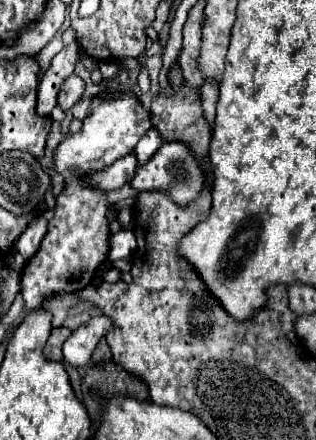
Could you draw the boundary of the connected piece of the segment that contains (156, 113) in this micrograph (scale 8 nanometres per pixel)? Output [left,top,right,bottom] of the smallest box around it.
[151,85,211,157]

